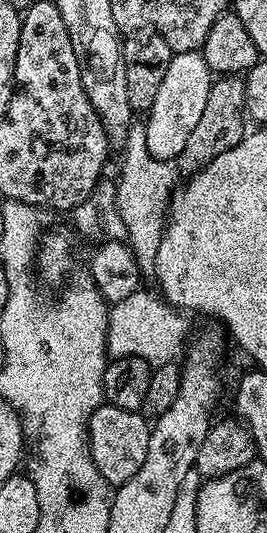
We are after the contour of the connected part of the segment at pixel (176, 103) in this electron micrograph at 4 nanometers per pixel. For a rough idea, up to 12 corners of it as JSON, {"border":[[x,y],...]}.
{"border":[[177,51],[143,120],[146,149],[179,160],[214,72]]}

